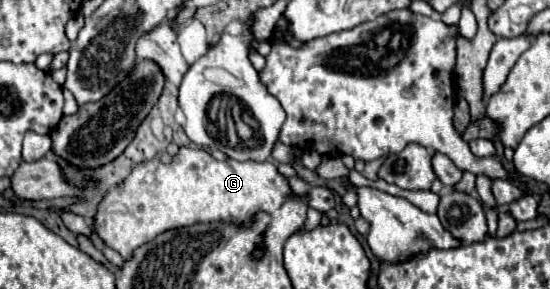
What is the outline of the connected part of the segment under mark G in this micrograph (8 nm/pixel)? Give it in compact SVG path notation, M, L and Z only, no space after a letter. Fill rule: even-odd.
M181 148L171 164L141 162L119 186L109 190L99 202L93 230L127 260L137 246L165 230L217 220L249 222L259 210L279 210L289 194L287 178L277 172L273 162L237 162L231 158L219 162L203 148ZM147 172L155 174L153 184L145 182Z

